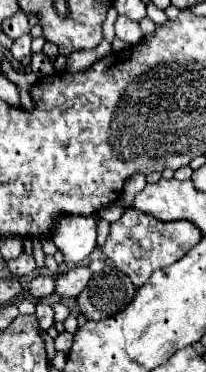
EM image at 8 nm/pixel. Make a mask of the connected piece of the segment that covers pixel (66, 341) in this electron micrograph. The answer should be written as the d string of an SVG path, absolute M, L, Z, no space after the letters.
M60 333L56 339L54 339L54 347L56 347L56 351L60 351L60 353L66 353L68 355L68 349L72 347L72 343L74 343L74 337L70 335L70 333Z

